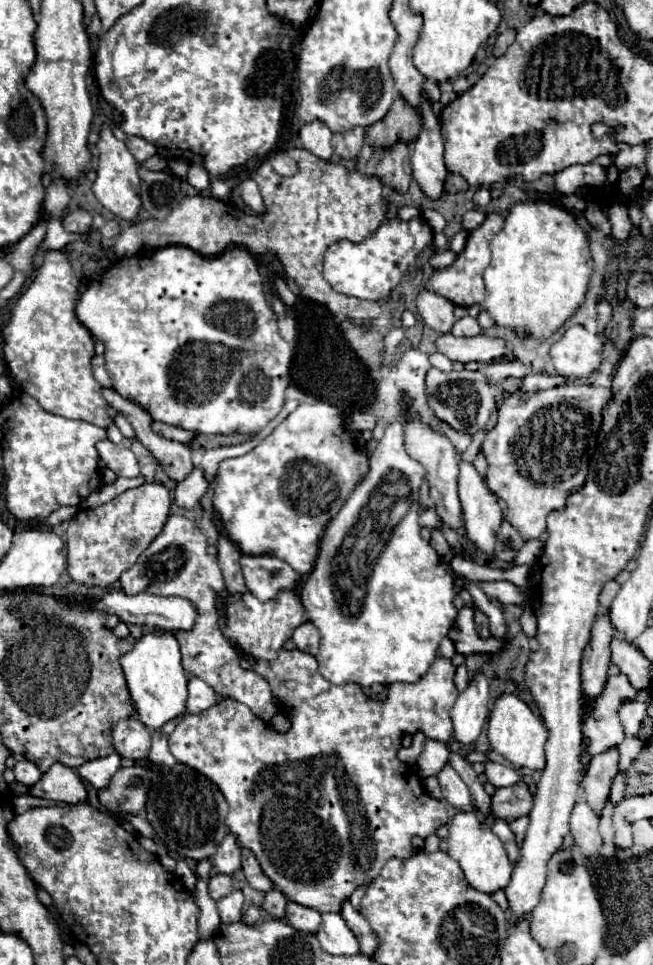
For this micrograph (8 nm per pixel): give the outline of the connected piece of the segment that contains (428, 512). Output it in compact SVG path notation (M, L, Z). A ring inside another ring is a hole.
M434 506L422 510L422 514L420 514L420 524L422 524L422 526L428 526L428 528L436 528L436 526L438 526L438 514L434 512Z

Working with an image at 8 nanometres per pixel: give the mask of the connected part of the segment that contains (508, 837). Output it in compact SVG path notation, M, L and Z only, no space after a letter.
M494 820L492 822L492 832L502 840L506 852L508 852L508 858L510 862L516 862L518 856L520 856L520 848L516 844L516 838L514 838L514 832L510 830L508 822L506 820Z

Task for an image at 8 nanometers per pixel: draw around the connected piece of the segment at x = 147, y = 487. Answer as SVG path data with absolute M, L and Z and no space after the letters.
M154 480L122 492L102 506L78 510L66 530L68 576L84 586L108 588L114 584L160 534L168 520L170 504L172 498L168 488Z

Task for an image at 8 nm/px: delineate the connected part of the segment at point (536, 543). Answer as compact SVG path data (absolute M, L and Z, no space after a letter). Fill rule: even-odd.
M528 540L524 544L524 548L518 552L518 556L512 560L512 564L534 564L536 558L540 556L542 548L544 548L544 542L540 542L540 540Z

